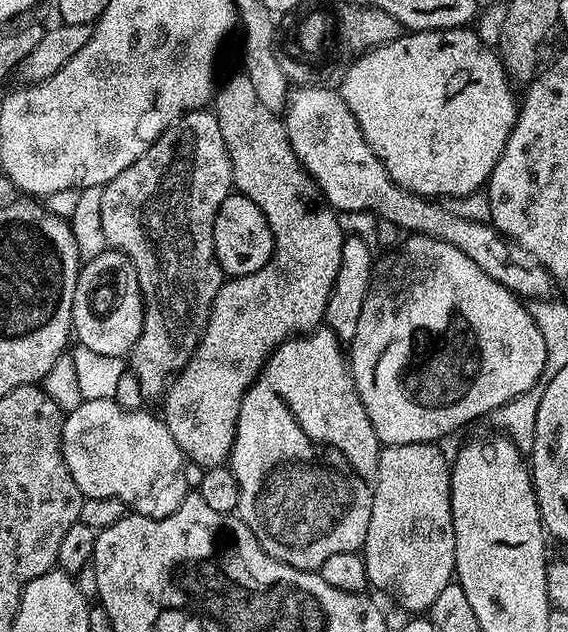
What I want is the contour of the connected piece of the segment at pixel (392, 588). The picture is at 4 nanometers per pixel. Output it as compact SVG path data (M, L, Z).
M433 443L384 446L377 461L377 485L373 493L373 513L369 513L369 533L361 554L372 588L392 595L398 606L410 613L430 612L433 601L455 574L455 534L451 512L451 463L442 446Z

